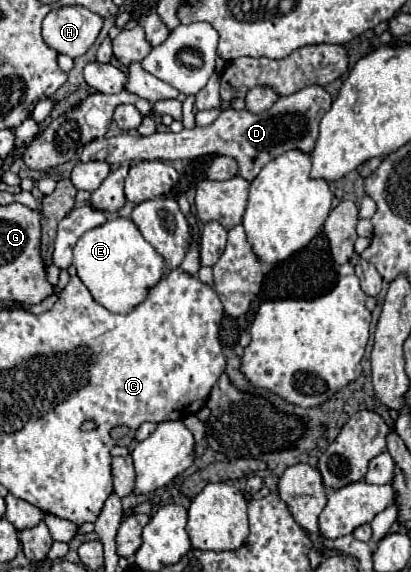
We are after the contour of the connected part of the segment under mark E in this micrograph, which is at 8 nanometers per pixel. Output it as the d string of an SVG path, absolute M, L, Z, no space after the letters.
M111 217L101 227L87 231L73 247L73 255L77 275L93 299L121 315L139 307L147 299L151 287L155 287L165 273L163 257L143 239L137 225L123 217Z

